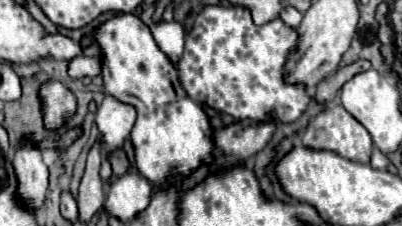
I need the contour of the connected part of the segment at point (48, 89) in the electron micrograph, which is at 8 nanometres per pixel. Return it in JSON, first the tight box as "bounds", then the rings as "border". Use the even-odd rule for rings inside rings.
{"bounds":[41,82,77,128],"border":[[[49,82],[41,86],[41,102],[43,102],[43,112],[45,112],[45,126],[47,128],[59,128],[77,108],[77,100],[67,86],[61,82]]]}

